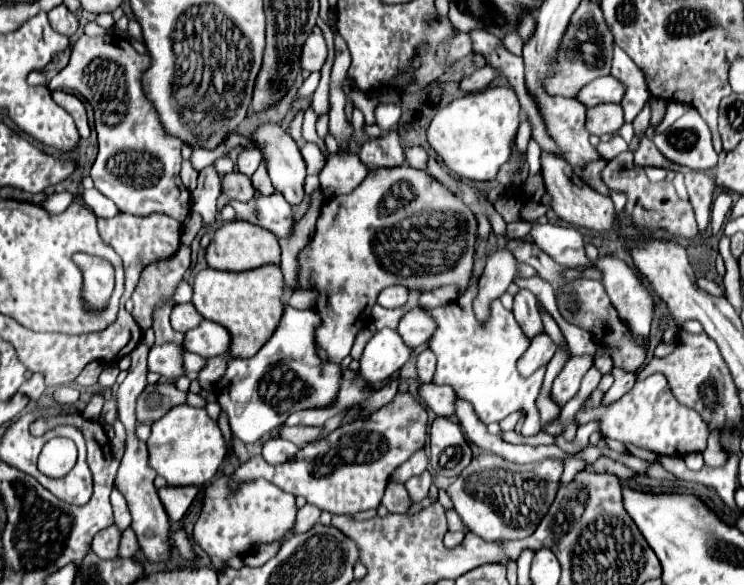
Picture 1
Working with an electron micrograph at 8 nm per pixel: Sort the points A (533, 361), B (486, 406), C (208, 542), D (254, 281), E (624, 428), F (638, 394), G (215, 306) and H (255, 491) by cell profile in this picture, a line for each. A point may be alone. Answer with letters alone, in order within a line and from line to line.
A
B
C H
D G
E F

